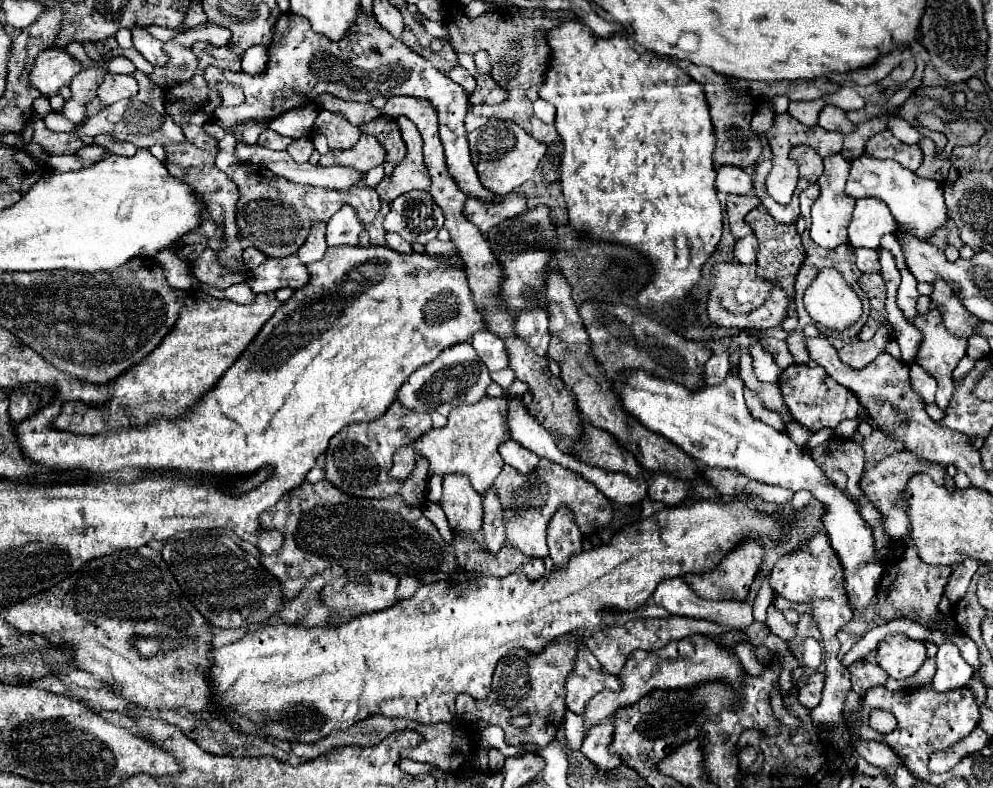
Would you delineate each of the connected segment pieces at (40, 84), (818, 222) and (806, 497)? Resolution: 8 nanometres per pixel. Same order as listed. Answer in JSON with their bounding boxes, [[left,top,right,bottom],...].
[[29,48,81,98],[811,154,855,250],[791,490,812,511]]

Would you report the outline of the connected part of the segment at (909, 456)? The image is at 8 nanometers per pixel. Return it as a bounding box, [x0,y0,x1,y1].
[863,450,945,538]

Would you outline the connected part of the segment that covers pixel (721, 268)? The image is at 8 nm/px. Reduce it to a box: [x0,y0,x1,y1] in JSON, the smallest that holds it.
[707,262,789,330]

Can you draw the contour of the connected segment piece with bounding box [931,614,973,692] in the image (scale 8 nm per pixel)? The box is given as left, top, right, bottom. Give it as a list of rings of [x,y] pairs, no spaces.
[[[947,614],[947,626],[949,626],[945,630],[947,640],[939,646],[939,652],[935,656],[937,672],[935,672],[935,676],[931,680],[931,688],[935,692],[949,692],[949,690],[963,688],[973,676],[973,668],[961,658],[959,648],[951,642],[951,636],[957,634],[955,620],[953,620],[951,614]]]

